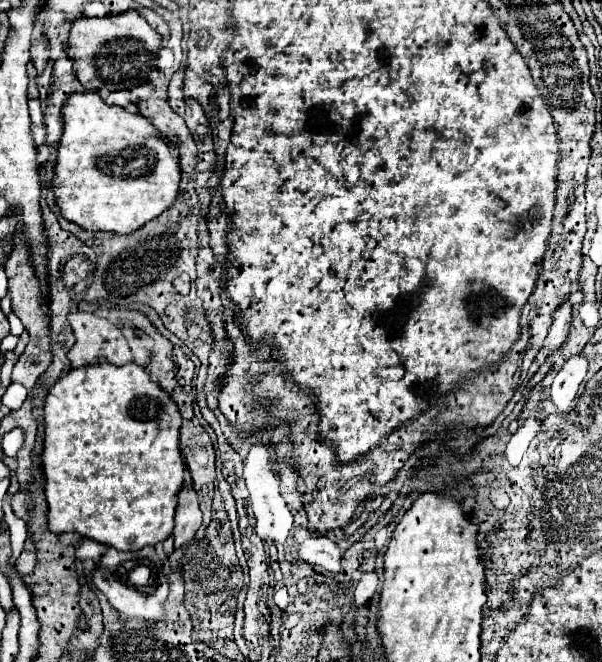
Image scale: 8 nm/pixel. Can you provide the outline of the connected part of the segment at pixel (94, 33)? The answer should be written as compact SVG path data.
M127 10L105 18L77 18L71 28L67 54L75 64L79 82L87 90L131 90L149 80L161 44L163 36L153 30L137 10Z

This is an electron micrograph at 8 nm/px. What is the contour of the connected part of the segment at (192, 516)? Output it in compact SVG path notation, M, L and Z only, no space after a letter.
M185 484L183 490L179 492L179 506L175 514L175 528L173 528L175 548L189 544L195 538L199 526L201 526L201 510L199 510L197 494L189 484Z

